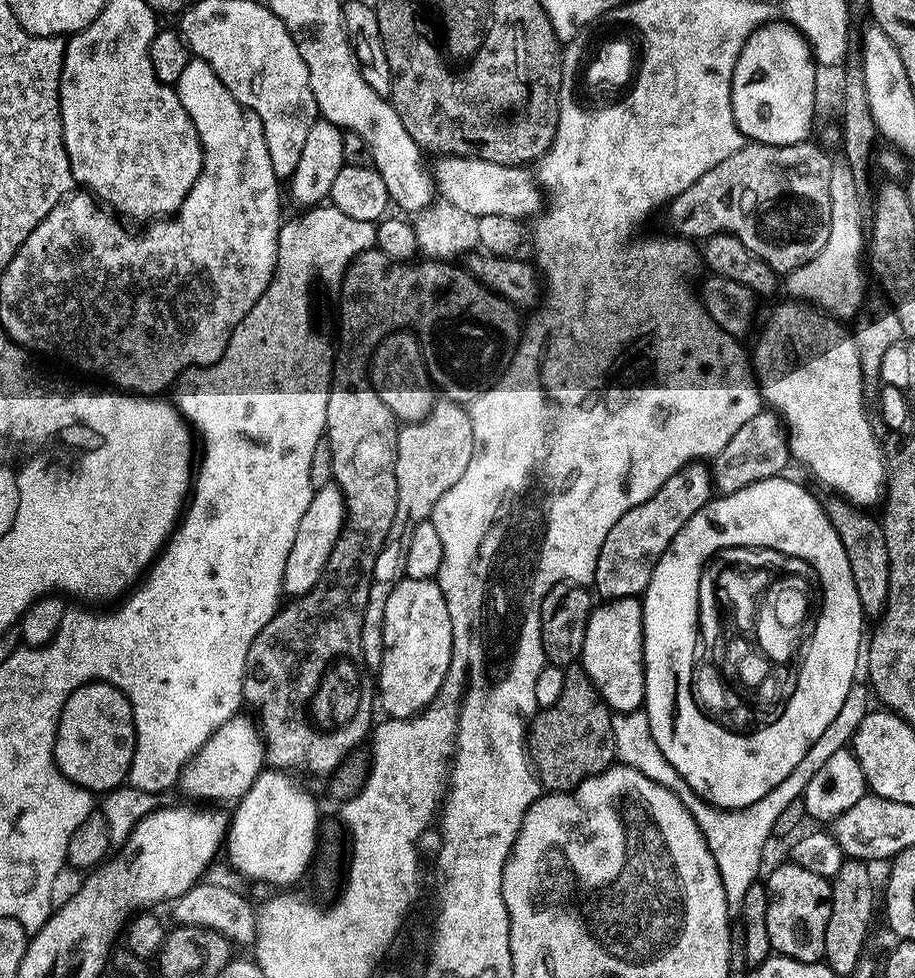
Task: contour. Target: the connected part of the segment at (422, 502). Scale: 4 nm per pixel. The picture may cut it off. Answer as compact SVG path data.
M440 398L432 409L420 420L405 423L396 433L396 481L398 482L398 510L394 510L394 522L390 534L384 543L384 549L378 554L372 571L373 581L384 590L402 576L404 549L414 526L431 517L434 506L470 466L472 457L472 427L467 407L463 403L447 398Z

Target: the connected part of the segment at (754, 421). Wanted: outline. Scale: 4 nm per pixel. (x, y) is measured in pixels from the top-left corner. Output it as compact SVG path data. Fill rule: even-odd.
M761 410L746 422L746 426L739 428L738 434L734 434L734 438L730 438L730 442L726 442L724 449L711 461L712 486L721 496L734 494L739 488L781 475L787 464L790 464L790 453L784 421L771 410Z

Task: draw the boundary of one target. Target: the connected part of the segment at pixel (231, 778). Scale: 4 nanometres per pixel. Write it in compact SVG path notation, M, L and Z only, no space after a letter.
M244 714L231 716L226 723L218 726L218 730L214 730L214 734L210 734L210 738L206 738L206 742L193 754L188 765L180 771L178 788L181 793L184 791L188 796L197 796L200 799L197 801L200 802L216 802L212 800L235 802L244 796L248 787L254 782L254 778L258 778L258 774L266 768L264 741L260 735L260 729L251 719L249 720L244 717Z

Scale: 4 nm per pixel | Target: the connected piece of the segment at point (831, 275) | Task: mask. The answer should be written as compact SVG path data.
M842 160L833 163L830 174L830 231L826 238L826 244L810 260L802 266L795 268L785 275L786 290L793 299L800 302L816 305L823 311L834 315L837 319L853 319L858 313L858 306L862 302L864 286L862 282L862 266L864 267L864 249L866 236L862 234L862 206L860 204L860 189L854 182L853 172L849 170L848 164Z

